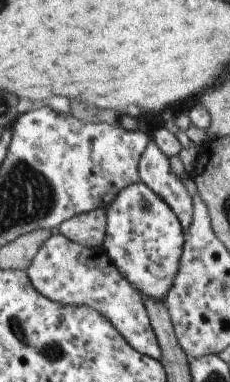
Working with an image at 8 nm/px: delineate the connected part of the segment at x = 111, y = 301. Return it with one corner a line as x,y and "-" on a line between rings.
54,231
38,247
38,252
25,271
32,281
32,287
46,299
57,305
86,305
98,311
112,323
112,327
134,351
154,360
160,359
160,347
150,327
139,292
123,279
101,247
90,249
80,246

